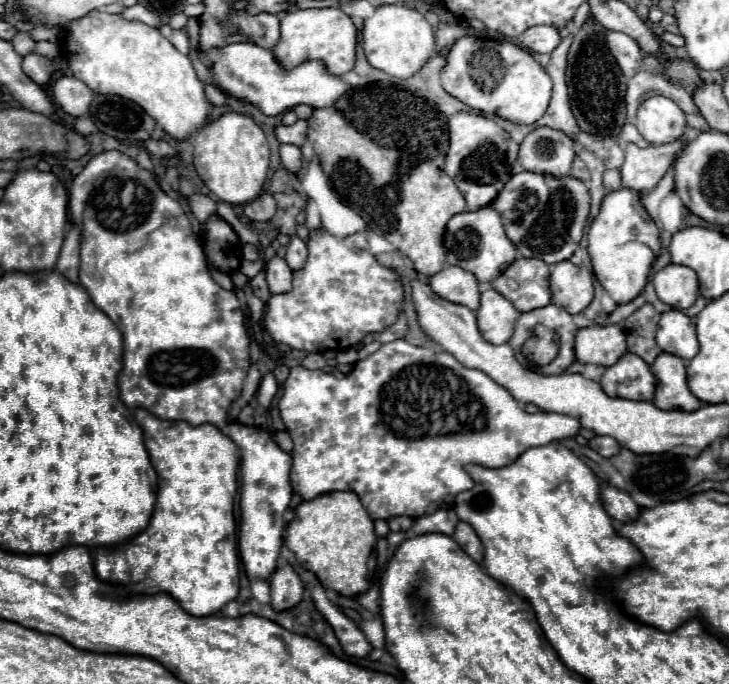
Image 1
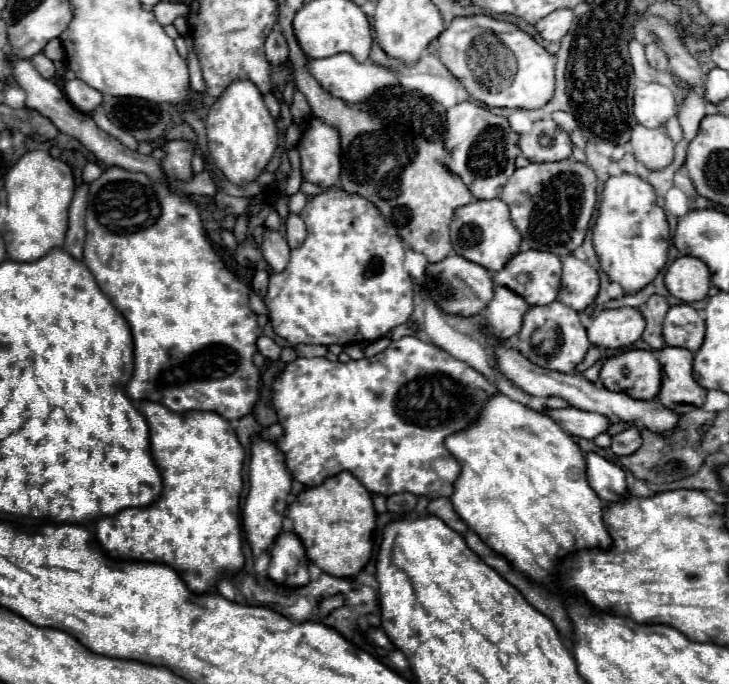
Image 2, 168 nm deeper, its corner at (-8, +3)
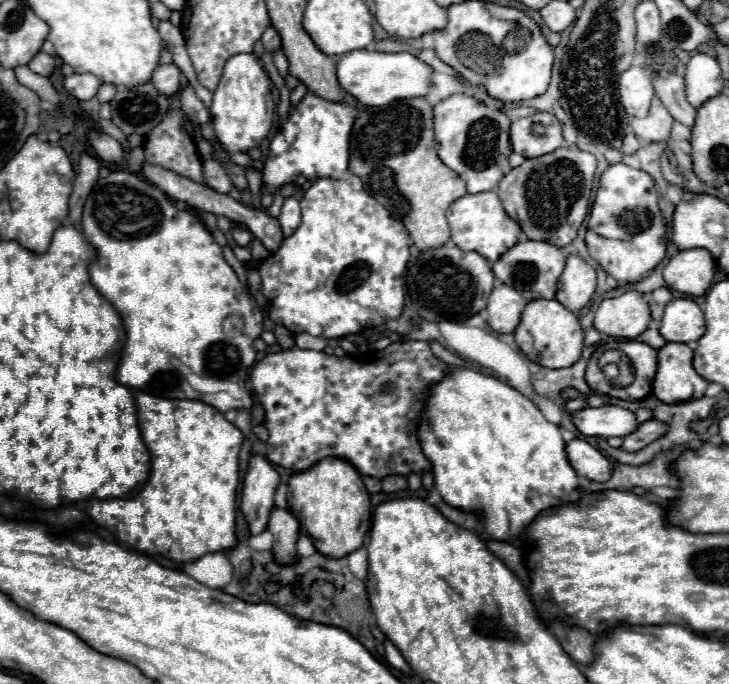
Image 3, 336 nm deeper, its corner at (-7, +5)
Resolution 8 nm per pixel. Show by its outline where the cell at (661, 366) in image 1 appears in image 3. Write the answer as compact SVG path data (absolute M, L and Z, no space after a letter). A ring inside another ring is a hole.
M667 342L659 350L659 368L653 382L653 396L665 404L697 400L705 396L707 380L693 370L693 350L687 344Z

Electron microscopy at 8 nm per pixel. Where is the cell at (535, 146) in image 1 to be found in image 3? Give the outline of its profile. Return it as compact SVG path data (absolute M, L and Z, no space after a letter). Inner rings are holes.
M537 112L511 124L513 152L525 158L537 158L555 152L565 144L559 120L549 112Z

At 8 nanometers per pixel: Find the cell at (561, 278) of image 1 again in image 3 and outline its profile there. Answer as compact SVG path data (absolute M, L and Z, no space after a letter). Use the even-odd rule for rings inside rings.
M569 256L565 270L559 278L559 286L557 286L557 300L577 312L581 310L593 296L595 292L595 270L579 256Z

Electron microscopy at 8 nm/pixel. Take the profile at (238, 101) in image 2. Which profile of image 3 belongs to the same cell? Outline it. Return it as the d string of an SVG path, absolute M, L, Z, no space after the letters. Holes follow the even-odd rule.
M235 54L227 60L221 82L213 92L209 112L215 136L229 154L249 152L269 136L275 118L275 104L271 100L271 82L255 54Z

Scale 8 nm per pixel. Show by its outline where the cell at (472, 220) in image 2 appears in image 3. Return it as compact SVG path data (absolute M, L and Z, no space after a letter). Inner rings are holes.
M479 192L479 194L465 194L463 198L455 200L447 210L447 222L451 228L451 240L463 250L463 252L477 252L483 258L487 258L491 264L501 256L501 252L507 252L517 244L521 236L521 228L515 220L507 216L503 210L503 204L495 192Z

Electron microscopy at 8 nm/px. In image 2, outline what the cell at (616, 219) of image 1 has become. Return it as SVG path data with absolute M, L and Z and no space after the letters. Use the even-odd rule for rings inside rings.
M626 172L604 182L598 220L592 230L592 242L600 266L610 280L618 282L628 294L648 286L668 260L668 238L670 232L666 214L656 202L652 184L636 174Z

